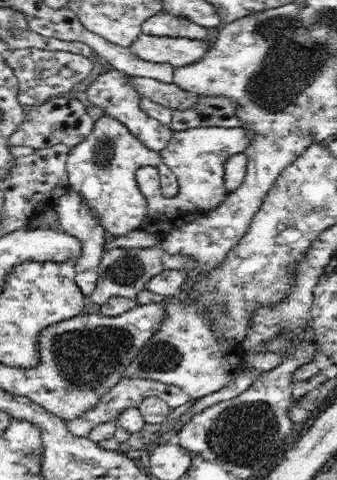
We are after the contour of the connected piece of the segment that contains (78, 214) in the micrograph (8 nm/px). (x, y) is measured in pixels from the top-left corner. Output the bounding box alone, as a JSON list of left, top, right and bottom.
[53,188,106,297]

